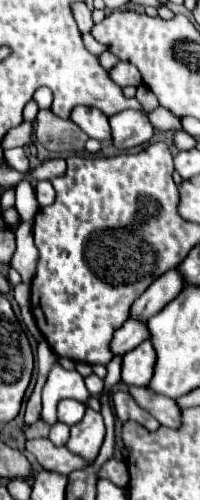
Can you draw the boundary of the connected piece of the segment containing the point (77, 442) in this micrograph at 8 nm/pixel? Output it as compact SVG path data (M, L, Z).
M88 407L84 419L70 427L70 439L68 439L66 447L74 455L78 455L84 461L92 463L98 457L98 451L100 451L100 445L102 445L102 437L104 437L102 415L100 415L100 411L94 411L94 409Z

